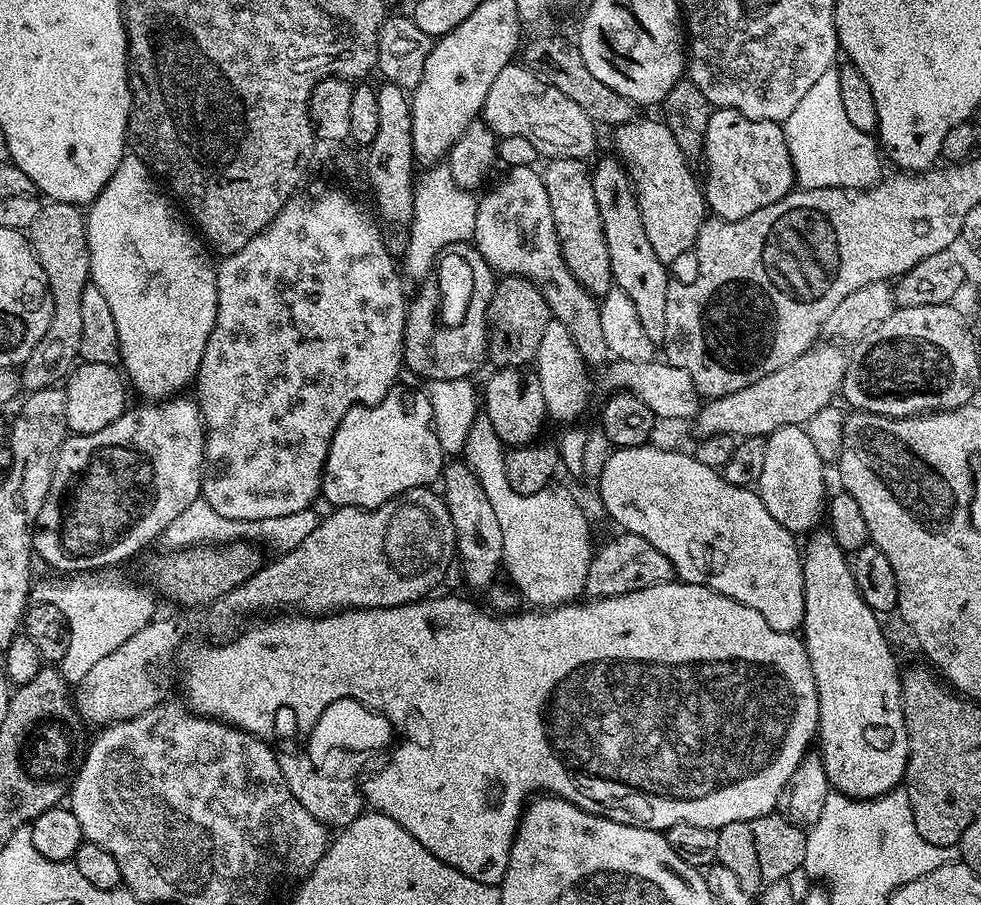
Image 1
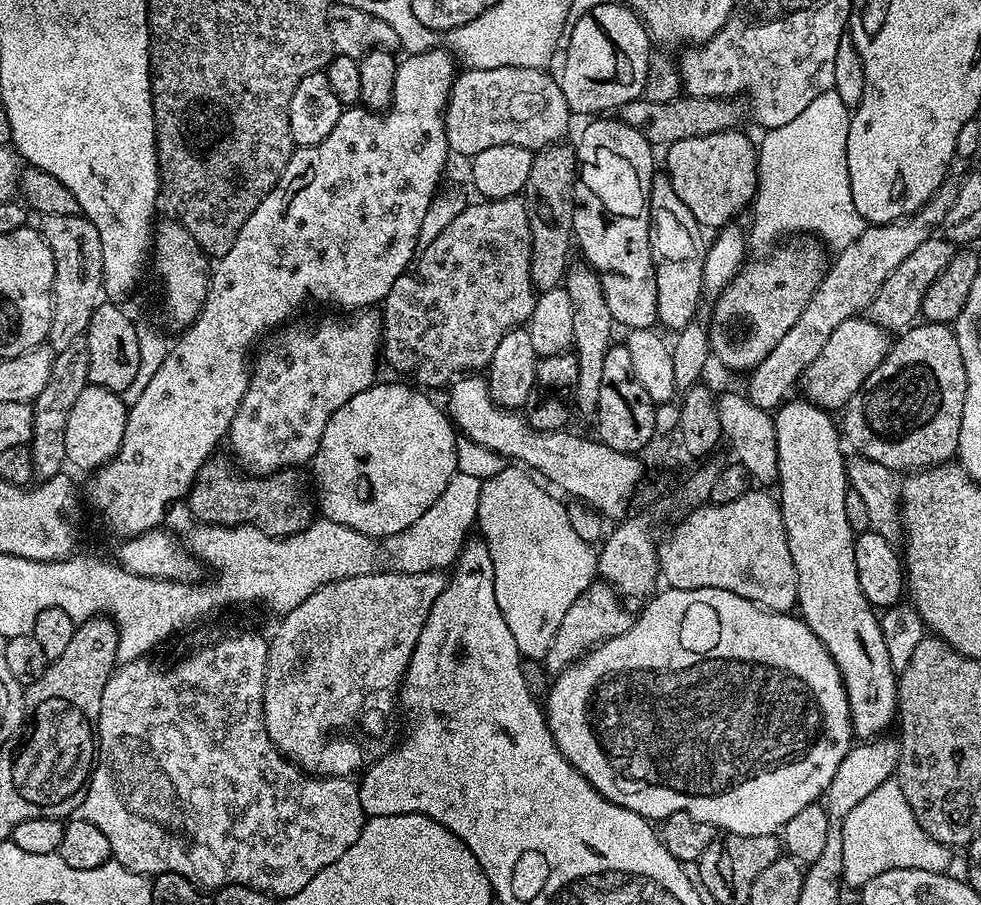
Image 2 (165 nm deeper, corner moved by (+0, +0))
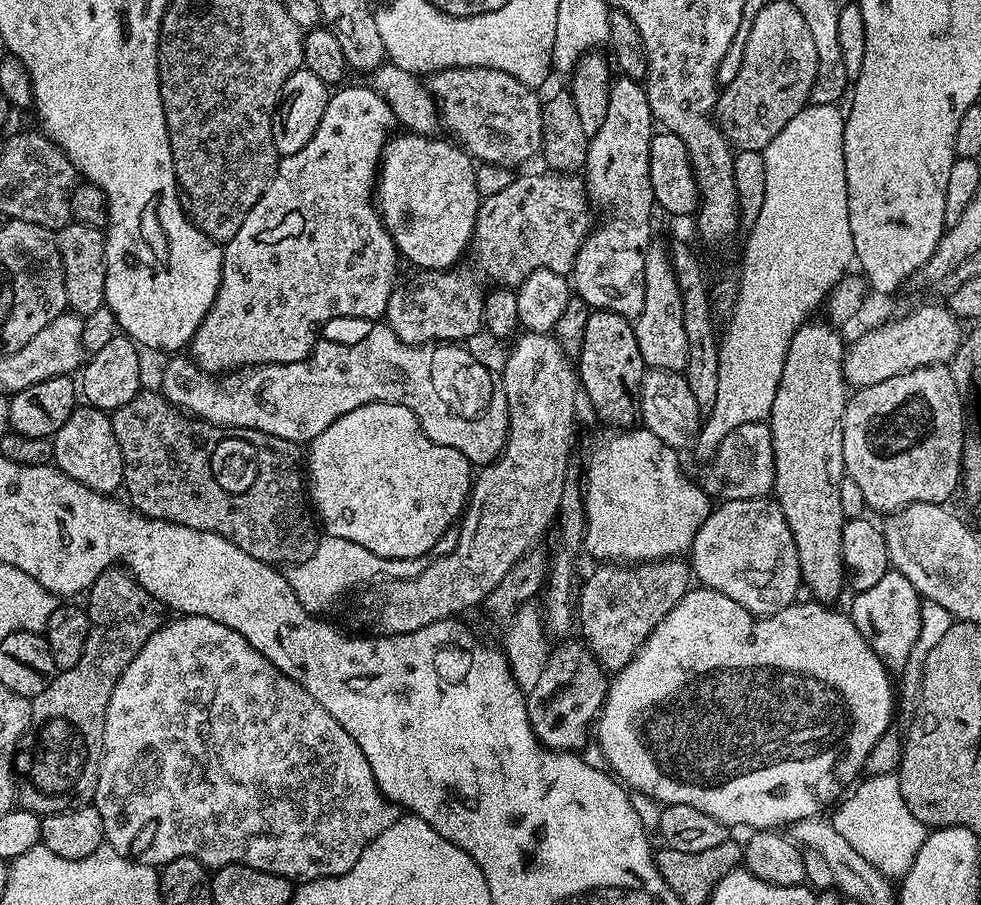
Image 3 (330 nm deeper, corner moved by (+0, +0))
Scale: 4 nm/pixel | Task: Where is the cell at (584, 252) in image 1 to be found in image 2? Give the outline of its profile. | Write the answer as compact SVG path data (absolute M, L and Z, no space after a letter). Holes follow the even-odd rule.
M595 274L588 276L567 275L564 280L564 287L570 294L572 308L574 309L573 345L574 354L578 357L579 374L575 386L574 400L575 411L581 418L593 421L597 412L599 387L602 384L602 371L605 356L611 348L613 338L612 328L614 321L610 314L610 308L606 304L604 288L601 286L600 277Z

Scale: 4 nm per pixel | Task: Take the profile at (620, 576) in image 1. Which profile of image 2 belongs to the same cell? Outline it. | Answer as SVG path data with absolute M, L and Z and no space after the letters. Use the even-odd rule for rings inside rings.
M593 582L589 585L562 619L562 624L558 627L554 642L542 659L542 664L548 667L552 674L559 674L576 663L585 652L591 652L600 641L609 640L618 634L626 634L626 630L630 630L634 616L633 613L628 613L628 608L623 603L627 604L612 585L603 582Z

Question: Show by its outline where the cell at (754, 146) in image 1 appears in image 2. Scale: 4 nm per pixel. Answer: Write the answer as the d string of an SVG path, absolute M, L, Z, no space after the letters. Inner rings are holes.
M731 128L725 132L715 132L705 136L694 138L682 138L682 142L674 142L667 145L668 169L666 175L668 181L674 186L674 192L686 206L690 206L690 214L700 223L705 230L719 230L731 225L732 220L740 211L747 209L755 201L758 187L758 148L746 133Z

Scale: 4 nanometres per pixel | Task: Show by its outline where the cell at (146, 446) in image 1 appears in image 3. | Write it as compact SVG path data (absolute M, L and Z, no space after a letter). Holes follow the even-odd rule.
M365 86L365 88L348 87L337 87L329 95L326 102L326 114L322 114L322 122L318 122L318 130L314 130L314 138L310 138L310 142L306 142L306 146L302 146L302 150L298 150L298 154L290 154L277 163L276 177L270 182L266 194L262 194L262 198L254 206L254 210L250 210L250 214L246 214L246 222L242 222L238 234L234 234L234 238L223 245L222 282L218 288L218 294L214 298L214 306L210 306L206 318L202 320L202 326L198 326L190 345L191 359L195 360L199 368L204 369L205 372L232 374L237 370L247 370L261 364L289 364L305 360L318 343L316 335L331 320L336 320L339 316L357 316L360 320L376 322L387 313L390 294L397 283L396 260L398 261L398 253L392 236L386 230L383 220L380 219L380 213L374 203L374 189L380 170L380 157L384 154L384 145L393 135L394 129L392 127L397 127L398 121L388 103L382 99L375 88L371 86Z

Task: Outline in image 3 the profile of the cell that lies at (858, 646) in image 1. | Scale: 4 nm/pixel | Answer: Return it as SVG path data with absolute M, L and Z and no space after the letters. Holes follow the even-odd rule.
M813 319L802 325L790 338L790 350L786 354L786 366L782 366L782 382L778 394L774 394L774 410L770 417L774 442L774 466L776 486L774 499L794 534L794 546L798 550L800 578L805 589L813 592L820 602L836 602L840 591L846 588L846 569L842 554L842 530L845 517L842 514L842 482L846 479L842 454L842 418L848 404L849 393L844 392L844 353L846 340L839 336L831 323Z

